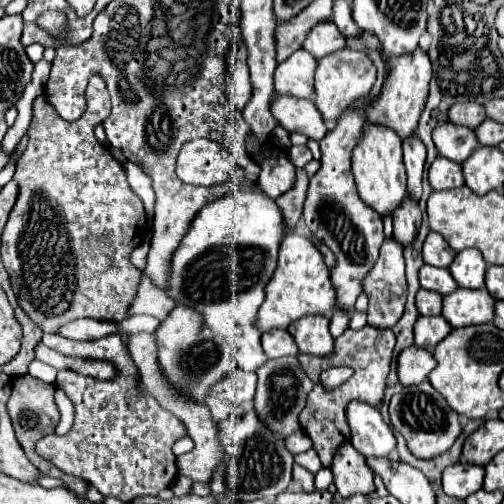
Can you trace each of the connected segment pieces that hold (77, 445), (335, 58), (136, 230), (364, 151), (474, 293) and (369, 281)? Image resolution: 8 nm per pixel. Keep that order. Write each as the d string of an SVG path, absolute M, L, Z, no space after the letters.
M44 335L42 343L66 357L80 359L94 359L94 361L108 361L116 368L116 376L108 381L85 377L72 370L59 370L54 385L62 389L68 399L74 405L74 425L64 437L44 437L36 443L38 455L52 461L56 467L60 467L68 475L82 477L84 481L92 483L102 495L112 495L128 503L130 499L136 499L140 495L158 495L160 489L170 487L170 483L176 477L176 457L172 453L172 445L176 439L186 435L184 423L180 419L172 419L170 411L162 409L158 401L150 395L136 391L136 365L132 363L126 347L120 341L120 335L108 335L104 339L94 341L74 341L62 335Z
M340 49L336 53L330 53L322 59L318 59L316 75L314 75L314 89L316 89L314 91L314 103L316 103L318 111L322 113L322 119L324 121L338 119L354 99L370 93L372 85L376 83L376 77L378 77L376 65L362 51Z
M94 75L88 83L88 93L86 93L86 101L88 107L84 111L84 117L80 117L78 121L64 121L54 107L50 107L50 103L46 101L46 97L36 97L34 101L34 119L32 119L32 127L28 131L30 135L30 143L24 151L24 155L20 157L18 165L16 165L16 173L14 173L14 181L18 183L18 199L14 209L10 211L8 223L4 227L2 233L2 263L10 275L12 281L12 291L18 299L18 305L24 309L26 315L30 315L30 319L38 325L38 323L50 323L50 315L56 315L56 325L62 323L70 323L78 317L92 317L92 319L100 319L100 321L114 321L120 323L126 317L126 309L132 303L138 283L140 283L140 271L130 263L130 253L134 247L138 247L142 243L142 237L146 233L146 213L142 207L142 201L134 195L134 191L130 189L126 175L124 175L124 167L120 161L116 161L112 157L112 153L108 153L108 149L94 137L94 127L102 123L104 115L110 115L110 95L107 90L107 85L100 75Z
M366 123L352 151L352 173L356 177L360 197L380 215L392 213L406 193L406 169L402 163L402 141L390 127Z
M458 287L454 293L442 299L442 317L456 329L466 325L482 325L492 321L494 317L494 299L492 295L480 289L462 289Z
M394 237L384 239L382 249L380 249L380 257L374 265L374 271L370 271L370 275L366 277L364 293L370 299L370 303L368 303L368 323L374 325L374 327L394 327L394 323L398 323L398 319L402 317L406 293L408 293L406 277L404 277L402 247L398 245L398 241Z

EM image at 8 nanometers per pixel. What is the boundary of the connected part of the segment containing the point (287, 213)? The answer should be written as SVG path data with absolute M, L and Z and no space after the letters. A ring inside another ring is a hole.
M298 169L298 185L294 185L294 189L286 191L286 195L280 195L276 199L276 205L280 207L284 223L286 223L286 231L292 231L302 217L306 189L308 189L308 177L302 169Z

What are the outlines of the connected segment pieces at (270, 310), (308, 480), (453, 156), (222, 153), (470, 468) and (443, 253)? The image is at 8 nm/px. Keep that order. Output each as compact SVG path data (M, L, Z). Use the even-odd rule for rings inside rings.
M286 235L280 243L278 251L278 267L268 281L268 287L264 289L266 299L258 309L256 315L256 327L258 331L270 331L270 329L286 329L288 323L304 317L304 315L330 315L334 311L336 293L330 283L330 271L314 247L314 243L308 237L302 235Z
M294 465L292 477L298 479L298 481L302 481L302 487L304 487L306 491L314 491L314 489L316 489L316 485L314 485L314 475L312 475L308 469L304 469L304 467L300 467L300 465Z
M454 123L438 125L432 133L432 139L438 153L456 163L462 163L464 159L468 159L470 153L478 147L474 131Z
M194 139L183 145L177 157L176 173L184 183L204 187L224 183L228 179L234 179L234 183L244 181L244 173L234 163L232 155L220 143L214 143L210 139Z
M456 463L444 469L442 487L446 495L466 499L474 491L482 489L482 479L484 479L484 467L470 463Z
M430 231L424 245L422 245L422 259L426 265L434 265L434 267L448 267L454 259L454 249L450 249L450 245L442 239L442 235Z

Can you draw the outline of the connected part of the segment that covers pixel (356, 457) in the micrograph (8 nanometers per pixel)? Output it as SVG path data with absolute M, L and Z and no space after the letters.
M342 443L338 447L330 471L334 475L334 485L338 487L340 497L350 497L354 493L374 493L372 471L366 469L364 457L350 443Z

